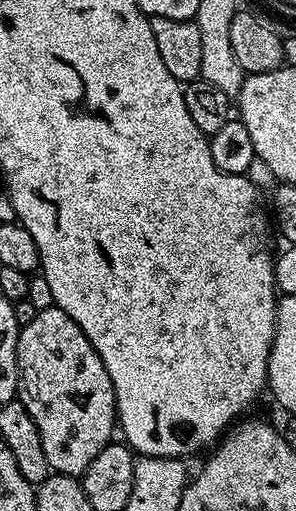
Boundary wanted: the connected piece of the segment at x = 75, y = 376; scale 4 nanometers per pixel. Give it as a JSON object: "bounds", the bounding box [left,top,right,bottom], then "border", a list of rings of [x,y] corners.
{"bounds":[16,305,118,477],"border":[[[55,305],[47,306],[41,306],[37,310],[34,321],[30,321],[30,325],[21,327],[20,335],[16,338],[16,393],[20,404],[24,406],[26,413],[30,413],[30,417],[38,429],[38,437],[42,437],[42,449],[46,452],[46,461],[49,468],[58,475],[75,475],[80,477],[83,476],[84,470],[90,465],[90,461],[94,461],[94,457],[98,457],[98,453],[102,453],[102,449],[106,449],[106,445],[113,442],[114,432],[118,427],[116,394],[114,393],[114,385],[110,381],[110,373],[106,373],[106,365],[102,365],[102,357],[98,357],[98,353],[94,349],[94,345],[90,345],[86,333],[82,333],[82,329],[78,329],[75,321],[61,307]]]}

